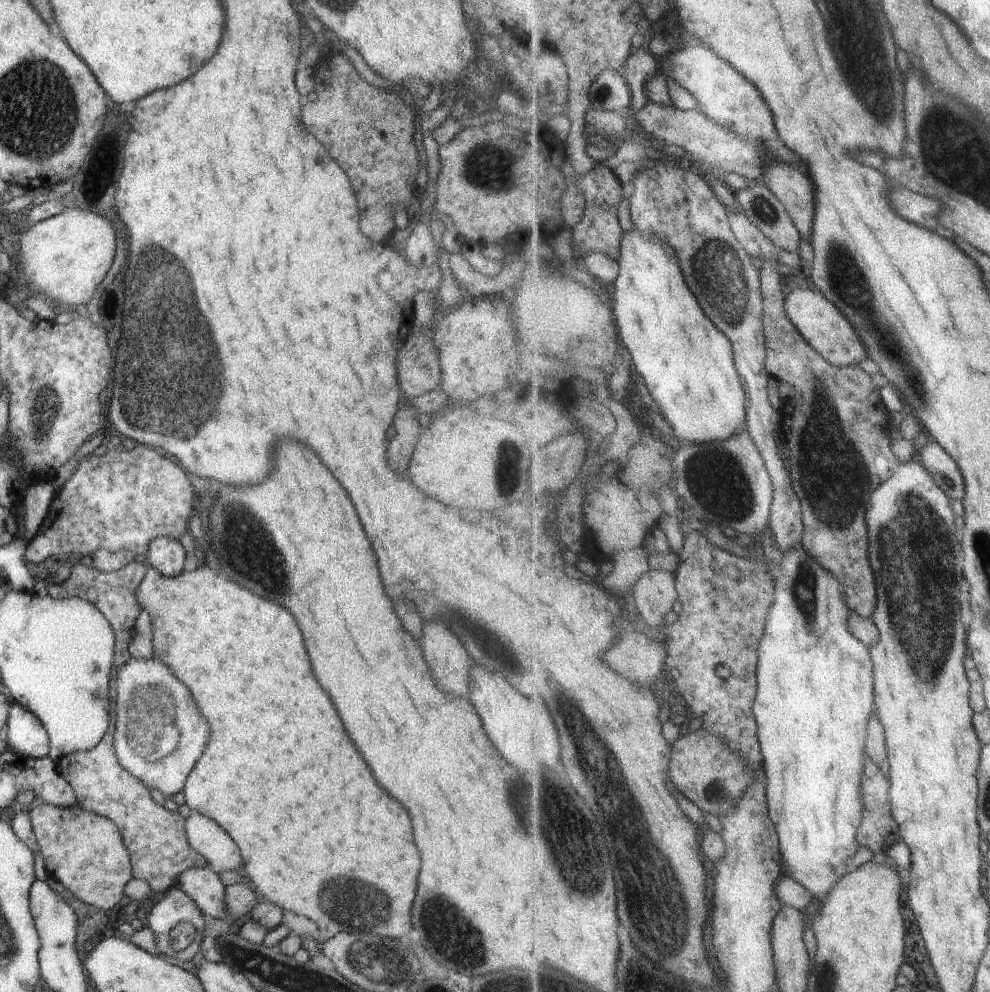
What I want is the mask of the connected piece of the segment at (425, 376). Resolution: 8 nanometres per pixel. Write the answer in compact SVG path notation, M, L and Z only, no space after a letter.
M412 334L398 354L400 388L409 398L432 392L440 387L440 360L434 342L424 334Z

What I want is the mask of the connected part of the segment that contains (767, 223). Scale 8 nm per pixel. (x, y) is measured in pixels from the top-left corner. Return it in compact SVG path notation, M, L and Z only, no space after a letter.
M749 183L746 189L736 193L736 203L780 250L800 252L803 234L791 211L766 183Z

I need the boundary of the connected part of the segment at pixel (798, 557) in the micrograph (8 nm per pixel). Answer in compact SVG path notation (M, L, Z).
M803 546L790 552L788 556L779 555L779 567L776 569L776 604L772 606L770 614L768 614L768 626L764 642L758 645L758 696L754 702L753 710L758 722L758 740L764 746L764 754L766 754L766 766L768 766L768 798L770 798L770 810L772 810L772 818L778 824L780 830L780 838L782 838L782 850L784 856L794 872L794 878L812 890L816 896L822 896L822 906L826 904L828 897L832 894L832 888L844 880L844 876L848 874L848 860L854 858L854 854L858 852L858 828L862 822L862 812L864 812L864 804L862 804L862 774L864 774L864 750L866 750L866 736L868 736L868 720L876 708L876 692L874 692L874 664L875 659L872 658L870 648L867 643L862 642L852 634L850 630L850 617L852 609L846 602L846 590L844 583L840 582L832 572L828 572L820 562L816 562L816 558L812 558L812 554Z

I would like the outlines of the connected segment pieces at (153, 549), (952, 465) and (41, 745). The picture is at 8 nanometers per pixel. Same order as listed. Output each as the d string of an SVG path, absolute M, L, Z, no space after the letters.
M158 536L148 544L148 550L142 560L153 566L160 574L173 578L182 574L186 549L184 541L174 540L168 536Z
M926 438L919 444L919 459L928 468L928 472L936 479L936 484L948 490L952 500L966 498L966 480L958 466L958 462L944 450L944 446L936 438Z
M12 704L4 731L7 748L34 759L48 757L50 742L40 720L23 706Z

